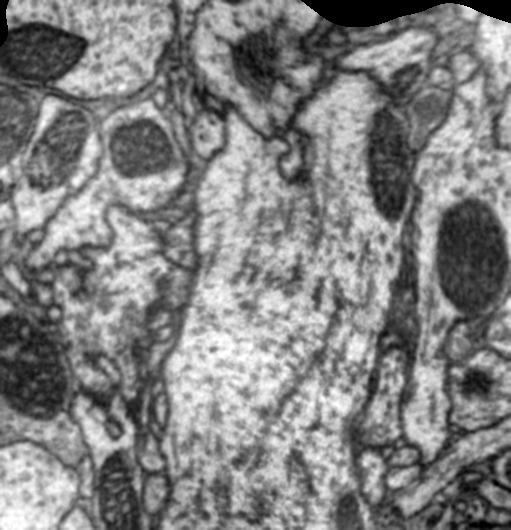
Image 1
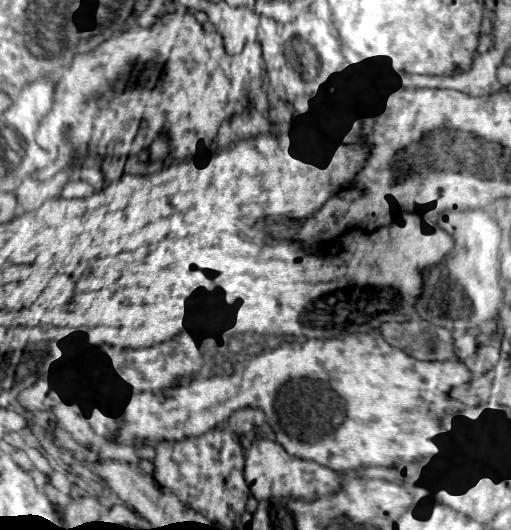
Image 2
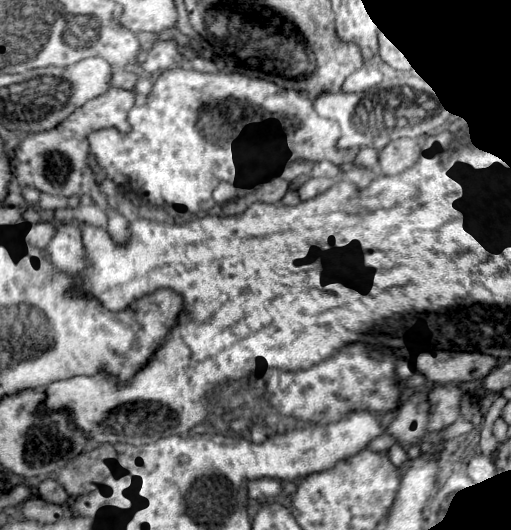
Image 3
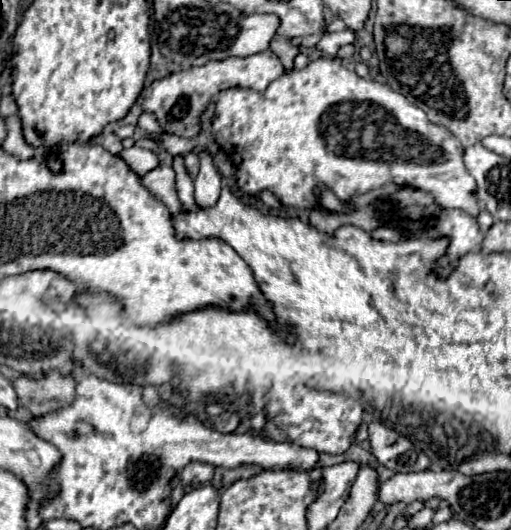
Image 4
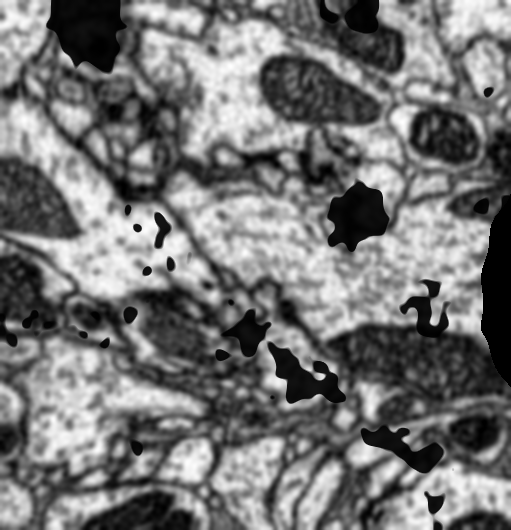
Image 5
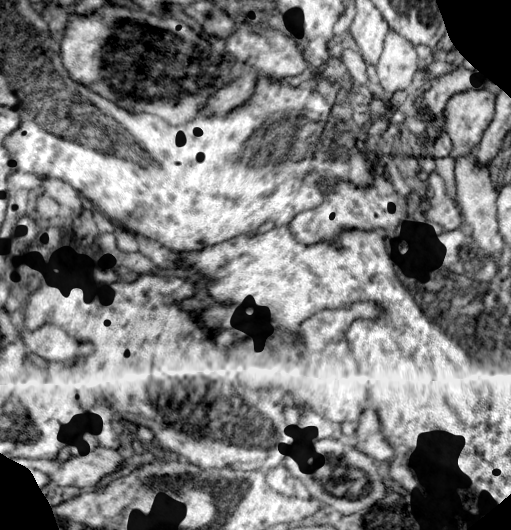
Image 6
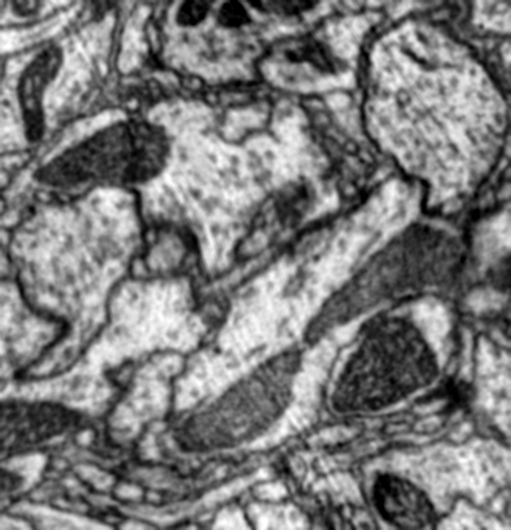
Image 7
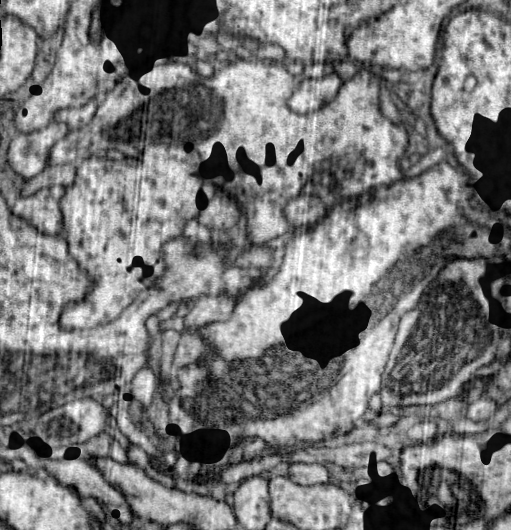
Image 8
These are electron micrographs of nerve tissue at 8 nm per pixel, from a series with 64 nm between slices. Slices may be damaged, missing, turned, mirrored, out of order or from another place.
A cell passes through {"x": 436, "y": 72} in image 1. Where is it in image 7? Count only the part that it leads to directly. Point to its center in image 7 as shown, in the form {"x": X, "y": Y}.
{"x": 429, "y": 424}

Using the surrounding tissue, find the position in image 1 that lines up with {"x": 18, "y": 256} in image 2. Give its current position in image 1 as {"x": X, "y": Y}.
{"x": 211, "y": 476}

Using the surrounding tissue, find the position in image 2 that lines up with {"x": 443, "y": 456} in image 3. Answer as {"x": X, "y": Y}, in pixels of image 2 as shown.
{"x": 111, "y": 481}

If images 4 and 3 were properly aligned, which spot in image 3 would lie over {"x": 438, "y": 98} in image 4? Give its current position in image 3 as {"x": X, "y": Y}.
{"x": 291, "y": 63}

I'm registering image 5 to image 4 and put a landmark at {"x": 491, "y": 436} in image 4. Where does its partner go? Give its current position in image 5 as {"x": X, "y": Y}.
{"x": 480, "y": 367}

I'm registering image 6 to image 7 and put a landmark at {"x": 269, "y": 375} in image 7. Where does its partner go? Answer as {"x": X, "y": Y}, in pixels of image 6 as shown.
{"x": 246, "y": 161}

